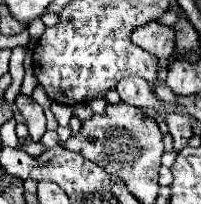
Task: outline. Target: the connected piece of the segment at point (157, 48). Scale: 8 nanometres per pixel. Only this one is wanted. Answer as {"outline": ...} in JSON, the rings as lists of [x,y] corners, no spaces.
{"outline":[[[149,22],[145,28],[133,32],[133,40],[137,46],[143,46],[143,50],[155,54],[159,60],[169,60],[175,50],[175,30],[159,22]]]}

